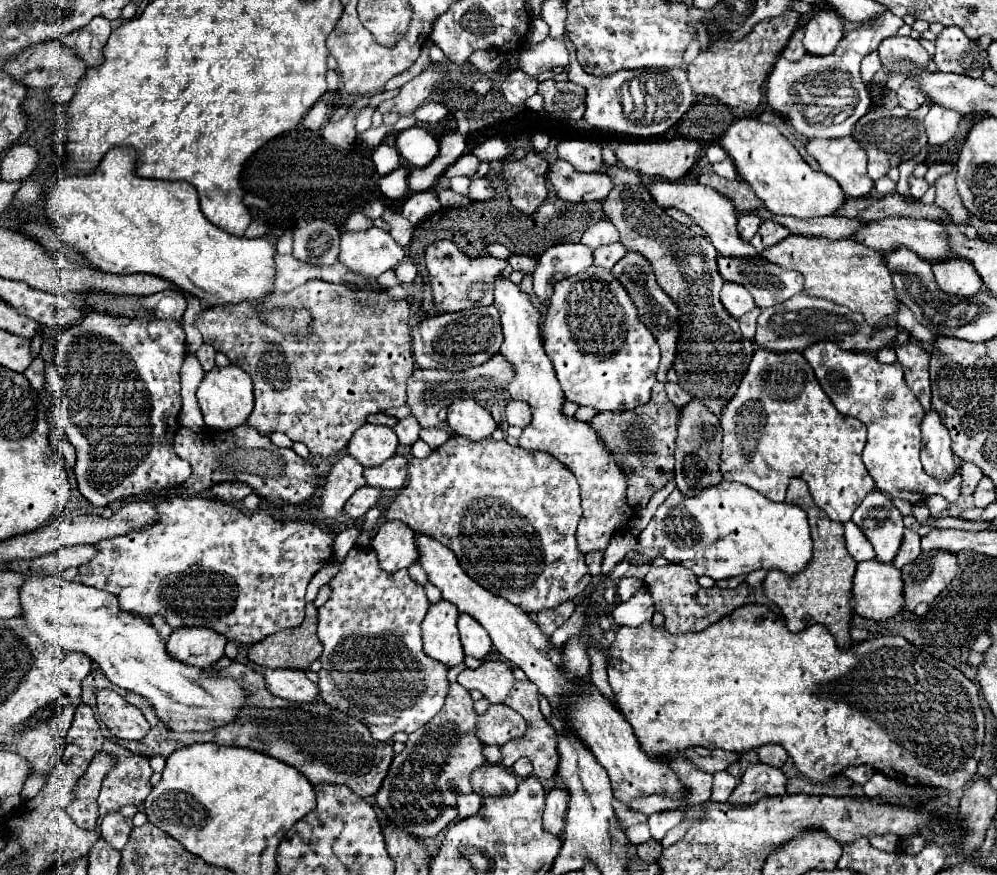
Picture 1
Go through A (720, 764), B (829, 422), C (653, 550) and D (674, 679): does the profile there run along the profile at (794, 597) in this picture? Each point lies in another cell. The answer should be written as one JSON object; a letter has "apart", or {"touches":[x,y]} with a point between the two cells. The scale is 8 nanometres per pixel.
{"A":"apart","B":{"touches":[812,499]},"C":{"touches":[811,538]},"D":{"touches":[813,625]}}

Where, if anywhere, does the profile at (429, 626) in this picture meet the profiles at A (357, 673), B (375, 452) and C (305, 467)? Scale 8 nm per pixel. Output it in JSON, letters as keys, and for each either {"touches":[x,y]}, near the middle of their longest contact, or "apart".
{"A":{"touches":[422,643]},"B":"apart","C":"apart"}

